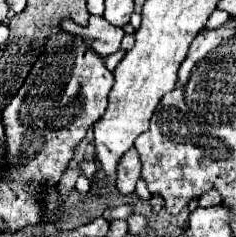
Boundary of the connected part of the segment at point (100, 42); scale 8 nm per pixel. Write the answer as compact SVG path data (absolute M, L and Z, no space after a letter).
M91 17L89 19L89 27L79 27L75 23L63 21L63 29L77 29L77 35L81 35L83 39L91 41L91 47L95 53L99 53L101 57L107 57L111 53L115 53L121 45L123 39L123 29L115 29L113 25L109 25L103 17Z

